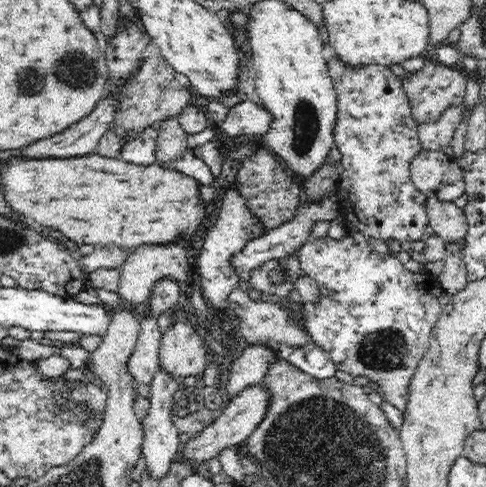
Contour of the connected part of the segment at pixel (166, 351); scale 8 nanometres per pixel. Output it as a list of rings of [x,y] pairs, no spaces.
[[[175,322],[161,337],[159,366],[165,374],[188,384],[207,366],[206,346],[191,323]]]

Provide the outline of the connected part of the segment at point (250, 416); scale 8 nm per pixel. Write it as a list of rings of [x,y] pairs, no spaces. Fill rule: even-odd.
[[[256,385],[249,386],[241,390],[234,398],[231,398],[226,405],[223,405],[222,415],[216,418],[212,424],[202,429],[200,436],[192,434],[190,442],[184,446],[182,456],[186,460],[194,460],[194,462],[202,462],[208,458],[214,458],[222,449],[240,444],[246,440],[256,426],[264,421],[266,410],[268,410],[268,394],[265,390],[261,390]]]

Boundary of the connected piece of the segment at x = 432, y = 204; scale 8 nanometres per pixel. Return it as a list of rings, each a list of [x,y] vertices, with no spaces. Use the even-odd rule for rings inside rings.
[[[429,197],[426,212],[436,235],[446,243],[462,242],[468,230],[468,223],[463,210],[454,205],[454,201],[441,201],[436,197]]]

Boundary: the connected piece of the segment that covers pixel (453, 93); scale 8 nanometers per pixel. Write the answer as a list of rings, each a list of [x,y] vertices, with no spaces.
[[[428,61],[420,72],[407,73],[400,77],[401,86],[408,97],[409,112],[418,124],[434,123],[447,108],[462,106],[467,80],[468,78],[462,76],[453,66]]]

